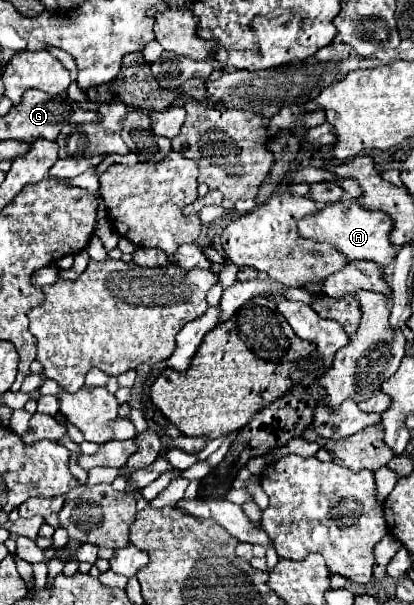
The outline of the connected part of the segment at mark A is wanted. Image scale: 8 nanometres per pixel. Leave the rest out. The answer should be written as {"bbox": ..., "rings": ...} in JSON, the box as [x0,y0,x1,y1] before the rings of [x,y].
{"bbox":[297,194,395,266],"rings":[[[347,194],[339,202],[327,204],[315,214],[301,218],[297,222],[297,228],[303,238],[315,240],[315,242],[327,242],[339,252],[343,252],[349,260],[373,260],[383,266],[389,266],[395,258],[395,250],[389,242],[389,232],[393,228],[391,218],[387,218],[387,214],[377,212],[377,210],[375,212],[365,210]]]}

